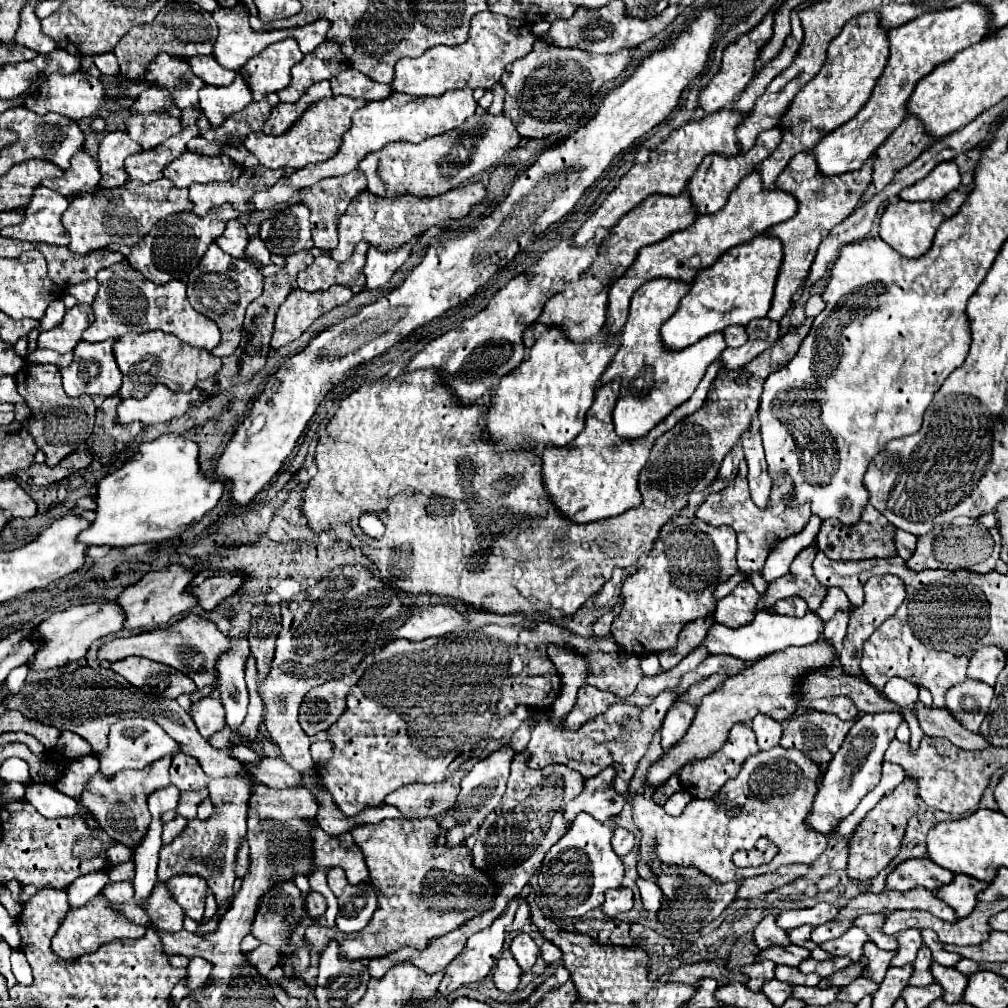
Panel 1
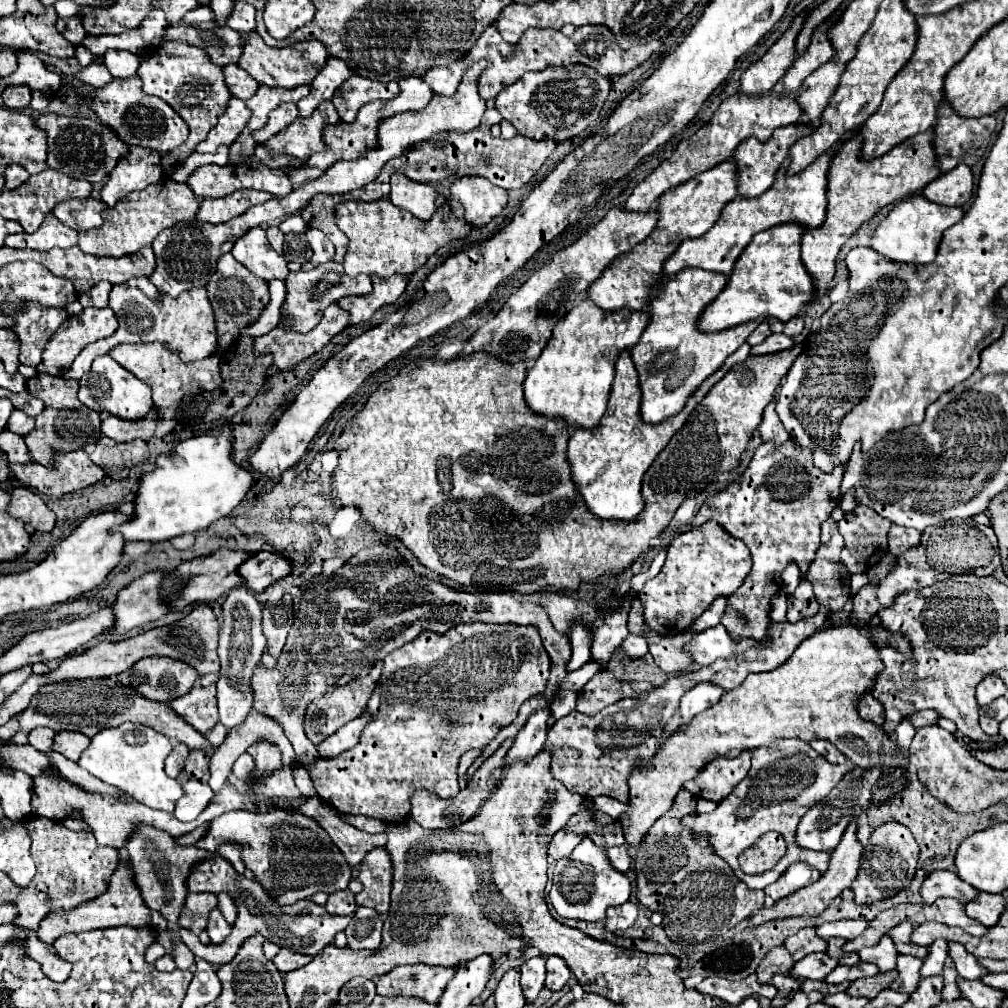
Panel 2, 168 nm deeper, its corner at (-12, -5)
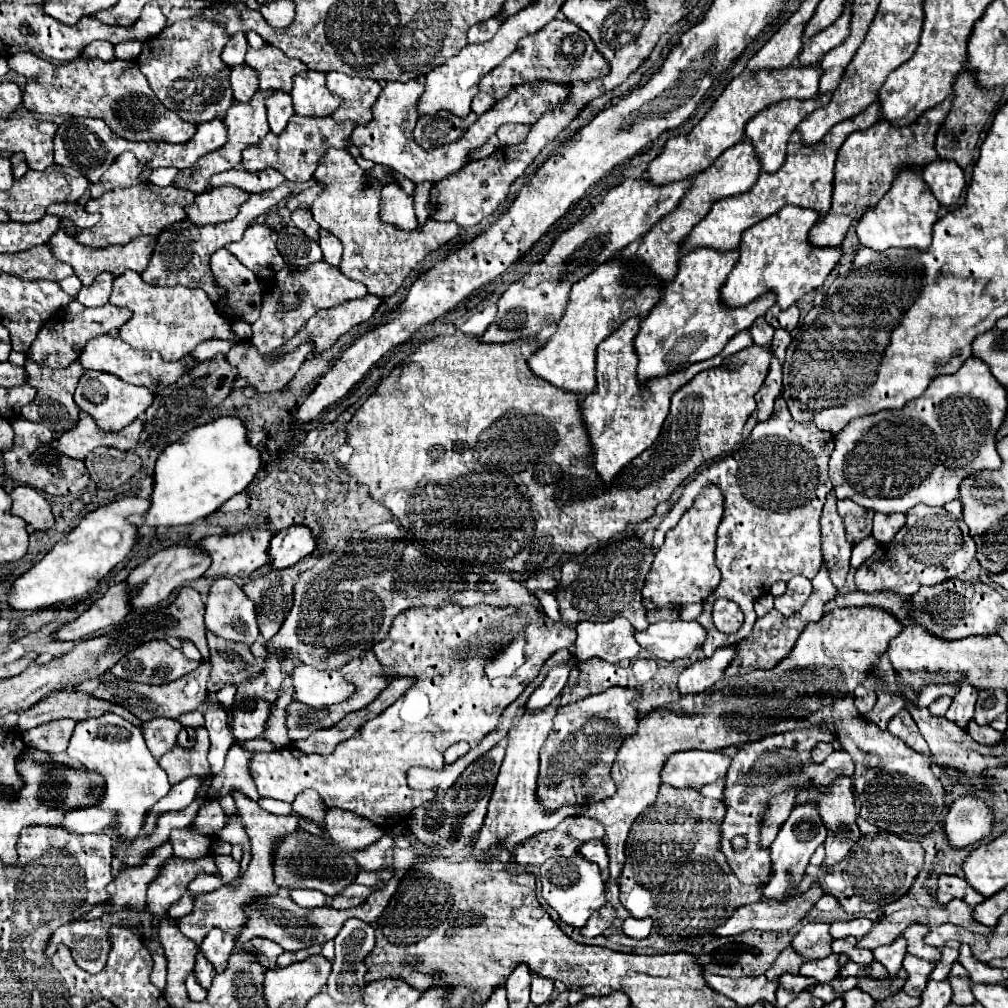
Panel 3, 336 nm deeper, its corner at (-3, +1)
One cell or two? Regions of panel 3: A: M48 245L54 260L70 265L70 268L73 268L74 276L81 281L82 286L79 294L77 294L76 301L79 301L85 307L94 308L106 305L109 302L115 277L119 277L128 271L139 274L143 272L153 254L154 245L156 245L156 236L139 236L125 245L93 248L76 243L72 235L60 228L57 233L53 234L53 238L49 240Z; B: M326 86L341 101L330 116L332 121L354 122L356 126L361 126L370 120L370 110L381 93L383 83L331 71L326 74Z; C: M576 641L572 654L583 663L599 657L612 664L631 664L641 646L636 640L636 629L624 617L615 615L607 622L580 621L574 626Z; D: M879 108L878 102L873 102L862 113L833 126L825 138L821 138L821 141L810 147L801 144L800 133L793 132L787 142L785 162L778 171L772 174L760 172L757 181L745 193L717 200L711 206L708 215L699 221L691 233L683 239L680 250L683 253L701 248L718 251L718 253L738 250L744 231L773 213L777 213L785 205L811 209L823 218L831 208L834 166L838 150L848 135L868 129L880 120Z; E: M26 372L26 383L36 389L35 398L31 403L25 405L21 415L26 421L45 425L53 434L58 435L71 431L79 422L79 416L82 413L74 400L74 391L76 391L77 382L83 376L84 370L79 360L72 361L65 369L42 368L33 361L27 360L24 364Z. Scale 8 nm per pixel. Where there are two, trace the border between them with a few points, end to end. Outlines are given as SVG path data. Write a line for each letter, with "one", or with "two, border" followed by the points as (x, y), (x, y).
A: two, border (115, 276), (110, 272), (104, 271), (89, 284), (82, 286)
B: one
C: one
D: one
E: one

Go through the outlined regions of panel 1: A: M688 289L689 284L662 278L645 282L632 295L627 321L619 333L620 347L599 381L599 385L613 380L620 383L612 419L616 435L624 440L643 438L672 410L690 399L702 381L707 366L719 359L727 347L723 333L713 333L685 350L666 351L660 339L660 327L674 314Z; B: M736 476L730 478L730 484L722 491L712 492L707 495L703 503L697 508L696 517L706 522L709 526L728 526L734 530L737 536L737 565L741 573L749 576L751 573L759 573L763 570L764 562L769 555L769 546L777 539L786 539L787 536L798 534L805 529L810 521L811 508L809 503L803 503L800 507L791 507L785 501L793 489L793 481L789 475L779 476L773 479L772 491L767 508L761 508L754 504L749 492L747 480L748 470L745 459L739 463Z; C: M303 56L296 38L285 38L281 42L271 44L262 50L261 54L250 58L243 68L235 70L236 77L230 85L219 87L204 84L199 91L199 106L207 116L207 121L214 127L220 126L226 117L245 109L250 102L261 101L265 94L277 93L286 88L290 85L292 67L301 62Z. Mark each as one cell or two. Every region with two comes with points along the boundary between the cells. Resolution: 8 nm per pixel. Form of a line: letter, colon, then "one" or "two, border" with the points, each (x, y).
A: one
B: one
C: two, border (243, 68), (246, 84), (249, 87), (253, 100)

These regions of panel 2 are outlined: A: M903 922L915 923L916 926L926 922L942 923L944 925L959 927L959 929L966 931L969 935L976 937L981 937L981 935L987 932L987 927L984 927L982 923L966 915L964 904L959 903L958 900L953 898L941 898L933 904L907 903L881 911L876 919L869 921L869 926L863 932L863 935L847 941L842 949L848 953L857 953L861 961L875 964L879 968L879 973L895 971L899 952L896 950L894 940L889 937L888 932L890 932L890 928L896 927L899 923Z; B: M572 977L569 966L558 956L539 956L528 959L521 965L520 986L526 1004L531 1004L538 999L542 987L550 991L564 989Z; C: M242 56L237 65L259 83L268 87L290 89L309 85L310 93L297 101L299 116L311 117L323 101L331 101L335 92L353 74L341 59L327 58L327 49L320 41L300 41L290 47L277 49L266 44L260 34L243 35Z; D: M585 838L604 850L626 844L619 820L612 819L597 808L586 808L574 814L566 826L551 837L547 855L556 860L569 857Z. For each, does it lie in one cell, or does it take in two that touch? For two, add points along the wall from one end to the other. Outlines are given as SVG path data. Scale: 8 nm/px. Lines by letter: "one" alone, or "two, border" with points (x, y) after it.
A: two, border (887, 934), (876, 944), (865, 946), (857, 953)
B: two, border (545, 956), (545, 971), (544, 986)
C: two, border (327, 58), (317, 72), (309, 86)
D: one

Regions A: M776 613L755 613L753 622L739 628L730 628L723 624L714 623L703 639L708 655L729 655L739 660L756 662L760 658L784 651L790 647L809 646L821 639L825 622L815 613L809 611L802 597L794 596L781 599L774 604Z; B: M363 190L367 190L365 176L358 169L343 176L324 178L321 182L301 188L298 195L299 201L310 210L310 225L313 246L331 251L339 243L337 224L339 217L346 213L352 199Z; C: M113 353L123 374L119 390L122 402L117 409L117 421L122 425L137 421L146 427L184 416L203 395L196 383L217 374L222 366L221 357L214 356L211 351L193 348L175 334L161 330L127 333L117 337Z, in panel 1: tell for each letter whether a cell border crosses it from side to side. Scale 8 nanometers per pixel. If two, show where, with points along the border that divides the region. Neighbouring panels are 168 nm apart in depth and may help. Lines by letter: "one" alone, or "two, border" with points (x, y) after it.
A: two, border (808, 612), (800, 616), (776, 613)
B: one
C: two, border (195, 387), (181, 391), (172, 390), (164, 383), (158, 383), (144, 397), (122, 399)

